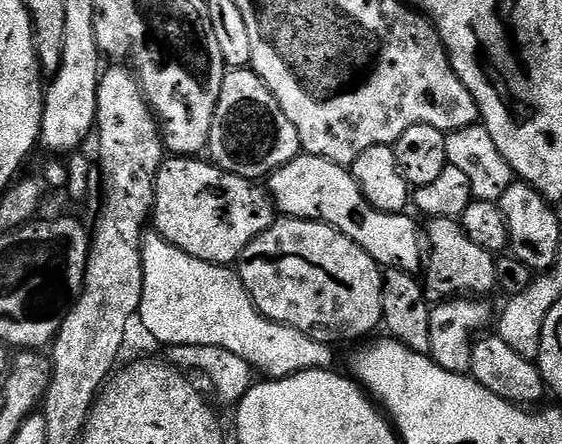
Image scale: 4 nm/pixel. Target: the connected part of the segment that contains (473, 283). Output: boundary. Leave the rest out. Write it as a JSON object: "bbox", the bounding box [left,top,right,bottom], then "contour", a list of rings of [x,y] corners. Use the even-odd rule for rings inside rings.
{"bbox":[423,218,498,303],"contour":[[[430,218],[427,225],[423,230],[424,237],[427,239],[427,257],[423,262],[423,285],[425,298],[429,303],[452,302],[468,294],[489,296],[485,294],[494,293],[498,289],[495,278],[494,255],[488,254],[483,248],[479,248],[479,244],[475,244],[463,232],[458,219]]]}

